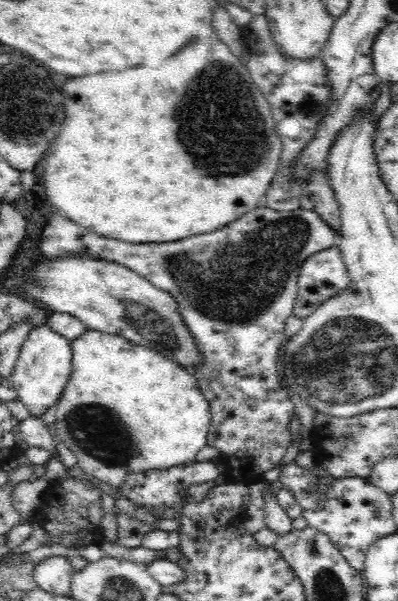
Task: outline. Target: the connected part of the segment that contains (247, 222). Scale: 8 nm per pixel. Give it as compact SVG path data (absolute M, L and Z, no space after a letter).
M263 203L238 219L206 235L194 235L172 243L122 243L104 239L86 227L80 227L59 212L48 214L48 225L42 231L40 251L49 260L68 257L88 257L116 263L146 278L157 289L166 291L177 302L180 315L197 343L204 360L195 377L201 392L209 401L211 422L207 444L220 451L229 481L256 483L264 473L282 461L288 447L294 443L290 424L294 419L294 404L278 374L280 345L286 342L286 319L293 315L298 299L298 276L306 259L333 247L337 235L314 210L274 211Z

